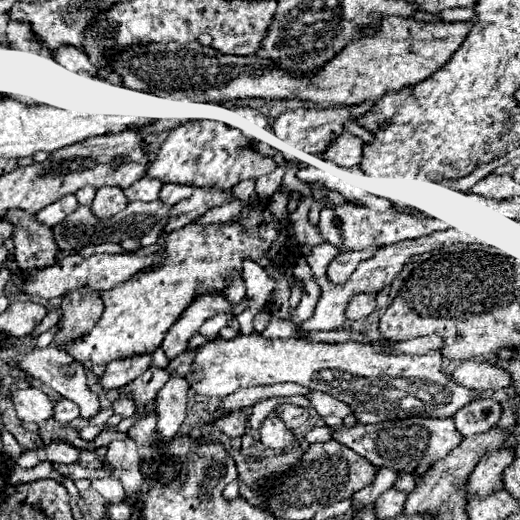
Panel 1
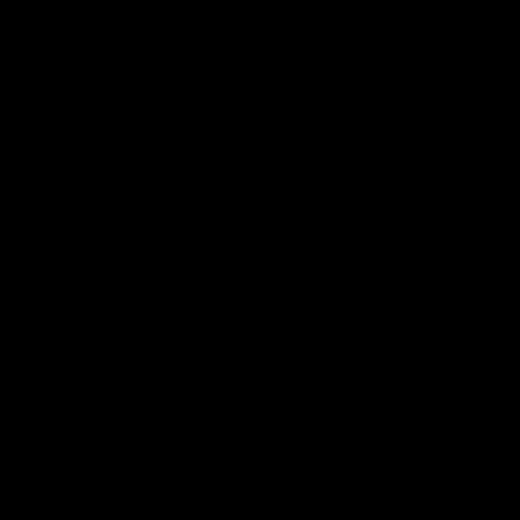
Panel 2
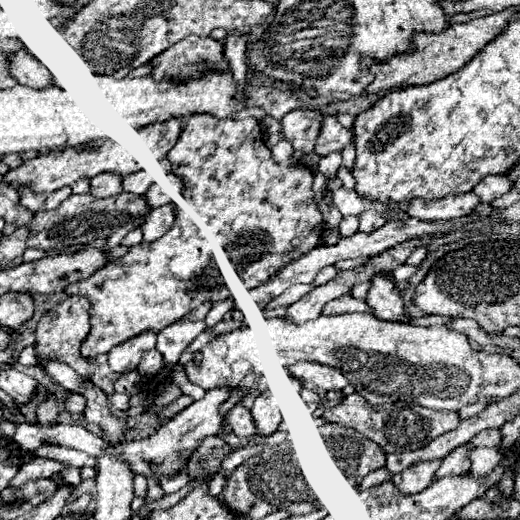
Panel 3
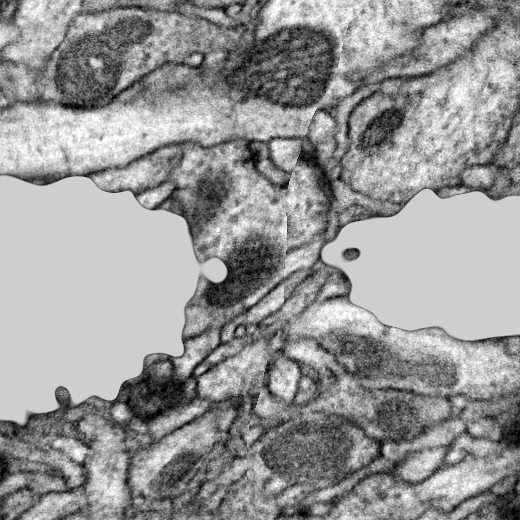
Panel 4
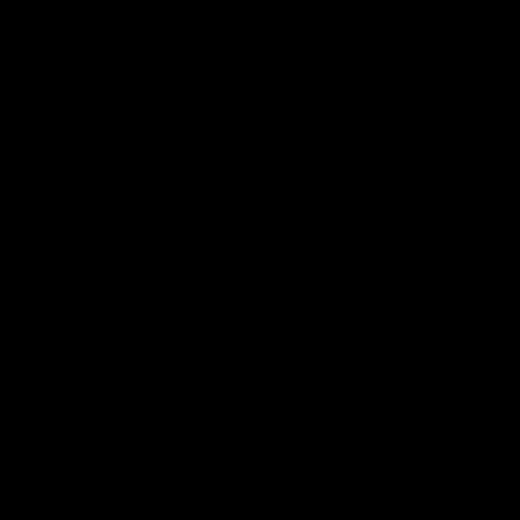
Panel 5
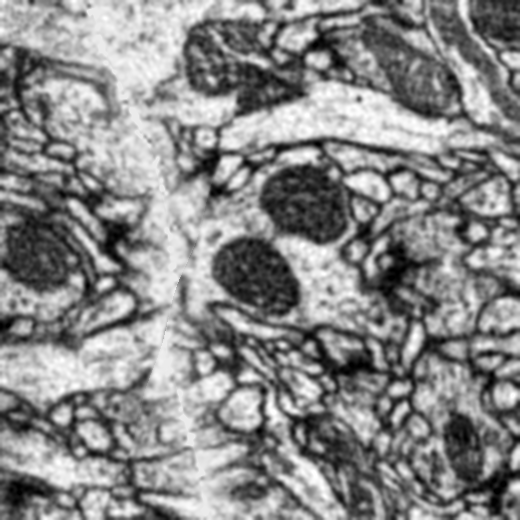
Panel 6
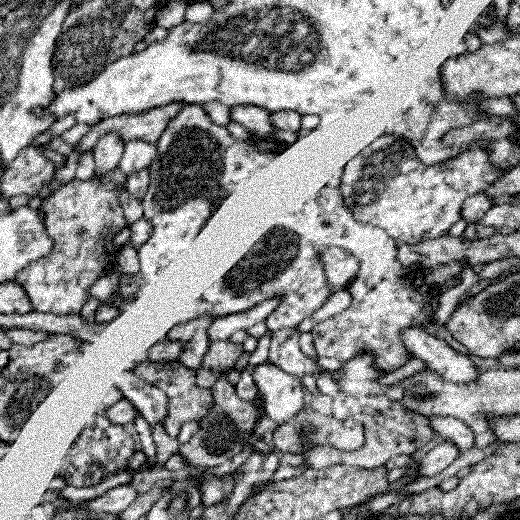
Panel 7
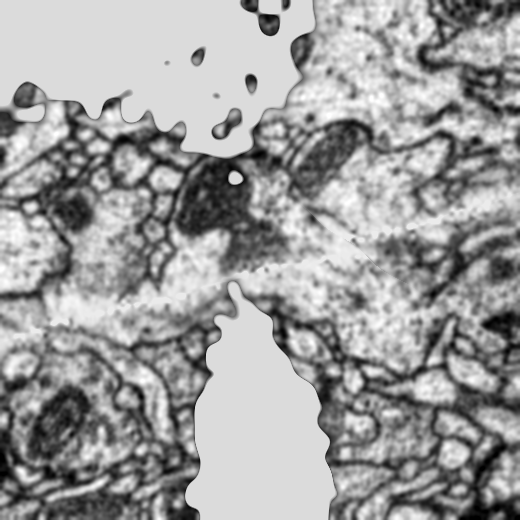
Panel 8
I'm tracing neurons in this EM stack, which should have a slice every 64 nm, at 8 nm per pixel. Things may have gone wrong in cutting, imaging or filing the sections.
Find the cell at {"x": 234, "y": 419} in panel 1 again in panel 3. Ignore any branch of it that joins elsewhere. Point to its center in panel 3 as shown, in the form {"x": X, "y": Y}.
{"x": 240, "y": 419}

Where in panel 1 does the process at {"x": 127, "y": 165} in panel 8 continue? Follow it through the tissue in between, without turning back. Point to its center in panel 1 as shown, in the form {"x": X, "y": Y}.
{"x": 110, "y": 200}

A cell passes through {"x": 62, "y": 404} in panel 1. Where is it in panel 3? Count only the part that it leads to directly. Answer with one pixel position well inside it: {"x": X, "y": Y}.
{"x": 76, "y": 403}

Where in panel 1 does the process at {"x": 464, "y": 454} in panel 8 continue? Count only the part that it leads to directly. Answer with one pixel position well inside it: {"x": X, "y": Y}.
{"x": 392, "y": 502}

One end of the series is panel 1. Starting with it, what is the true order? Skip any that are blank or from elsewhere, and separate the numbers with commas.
1, 3, 4, 6, 7, 8

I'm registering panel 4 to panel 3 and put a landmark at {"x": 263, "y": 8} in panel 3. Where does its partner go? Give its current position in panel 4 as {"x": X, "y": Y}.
{"x": 242, "y": 36}

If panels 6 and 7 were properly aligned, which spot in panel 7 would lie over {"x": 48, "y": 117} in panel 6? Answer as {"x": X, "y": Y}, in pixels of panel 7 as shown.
{"x": 495, "y": 164}

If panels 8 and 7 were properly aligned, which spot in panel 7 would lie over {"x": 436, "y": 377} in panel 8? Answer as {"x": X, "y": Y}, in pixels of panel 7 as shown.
{"x": 423, "y": 380}

